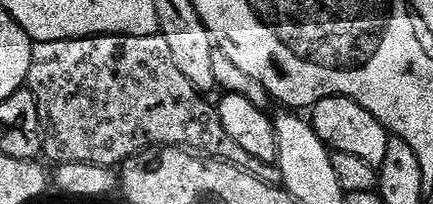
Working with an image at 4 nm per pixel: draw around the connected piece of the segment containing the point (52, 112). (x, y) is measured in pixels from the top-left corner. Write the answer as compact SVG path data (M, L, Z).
M161 34L86 36L82 40L35 43L26 84L36 98L42 131L46 133L42 138L42 150L45 159L51 160L51 165L91 164L113 169L151 146L177 146L236 166L244 170L244 174L252 174L252 178L265 184L282 184L282 173L274 164L252 158L252 154L245 152L234 139L228 138L228 130L224 130L224 122L220 122L217 107L209 104L206 101L209 99L197 92L184 74L180 74L172 58L172 50Z

